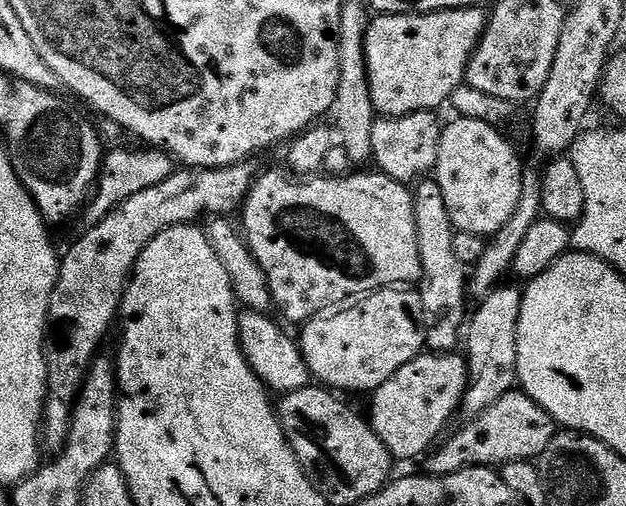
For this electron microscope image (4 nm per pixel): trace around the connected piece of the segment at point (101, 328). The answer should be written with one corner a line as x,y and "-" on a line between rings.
244,163
232,164
226,168
174,171
173,176
159,182
159,186
139,190
139,194
127,198
127,202
115,206
115,210
111,210
107,218
103,218
103,222
99,222
94,228
82,231
82,236
66,252
63,252
59,260
61,269
57,275
49,307
49,328
52,338
45,341
47,398
45,414
41,417
41,447
46,453
58,454
64,449
72,426
74,404
80,398
86,373
102,351
101,343
104,342
109,327
112,324
114,327
118,319
121,300
125,297
125,288
145,247
159,234
163,234
163,230
177,228
181,224
193,224
204,212
210,212
208,215
213,218
225,218
236,213
244,204
255,179
255,172
252,172
249,167
248,163

